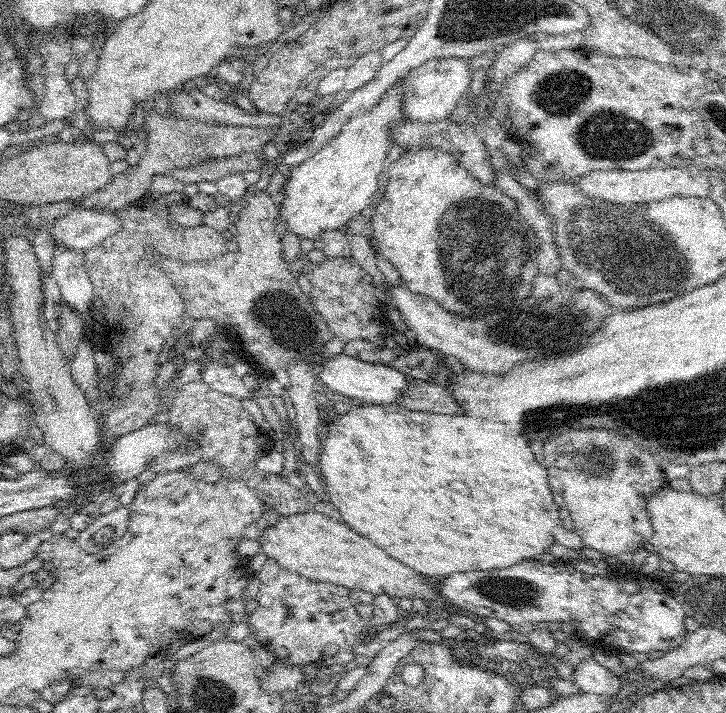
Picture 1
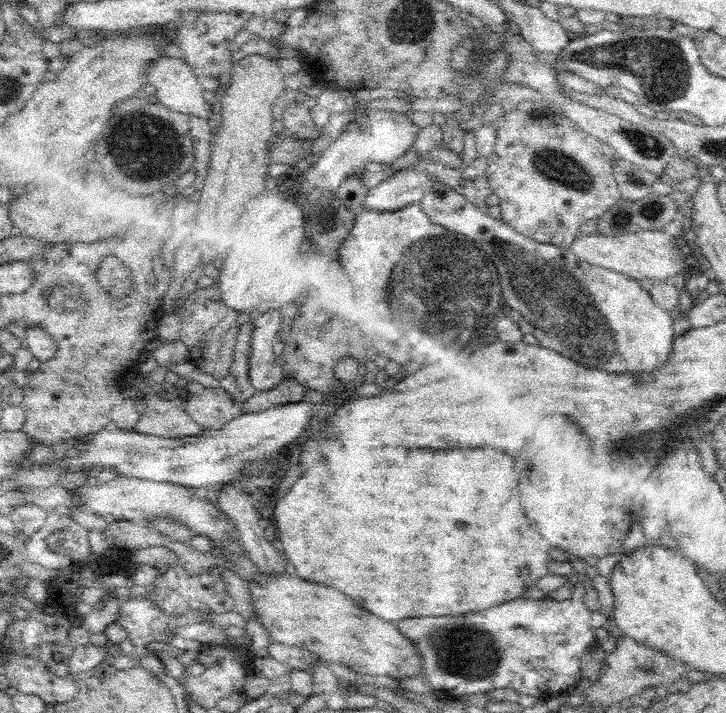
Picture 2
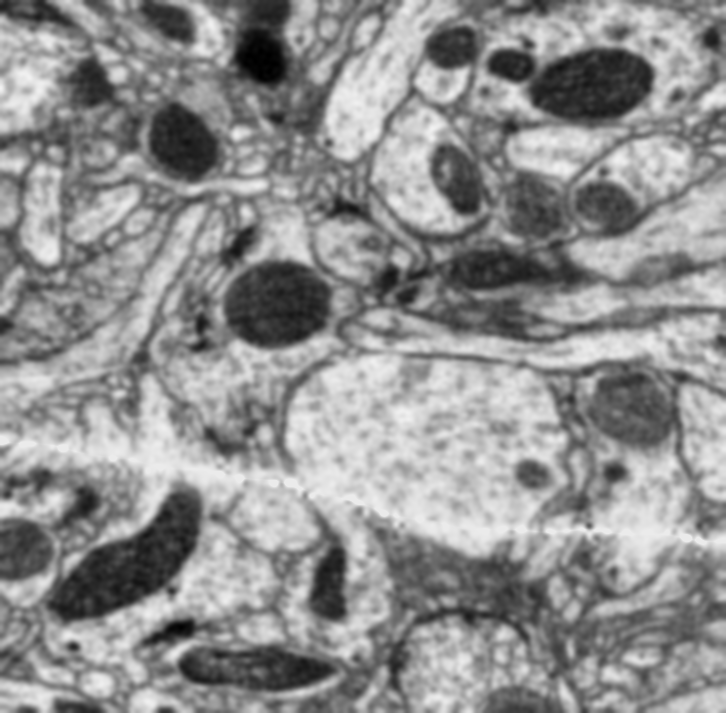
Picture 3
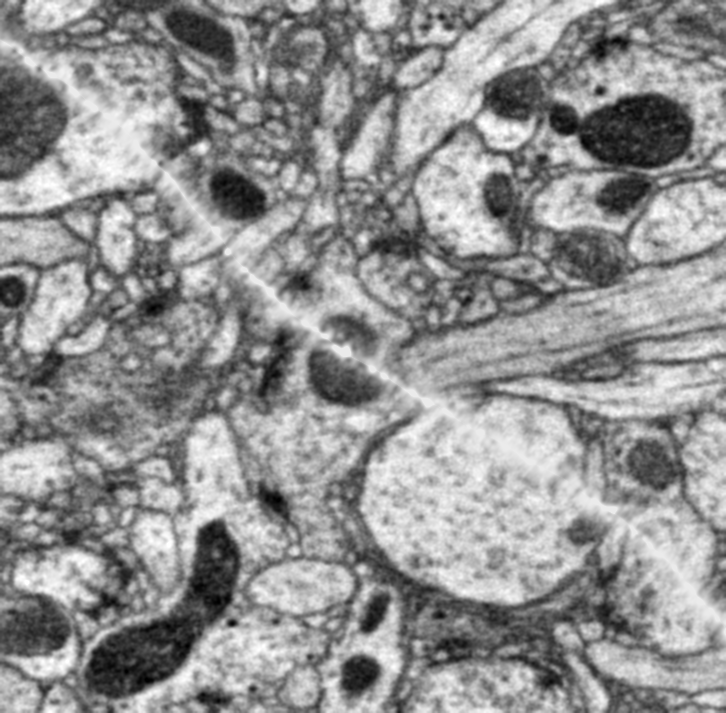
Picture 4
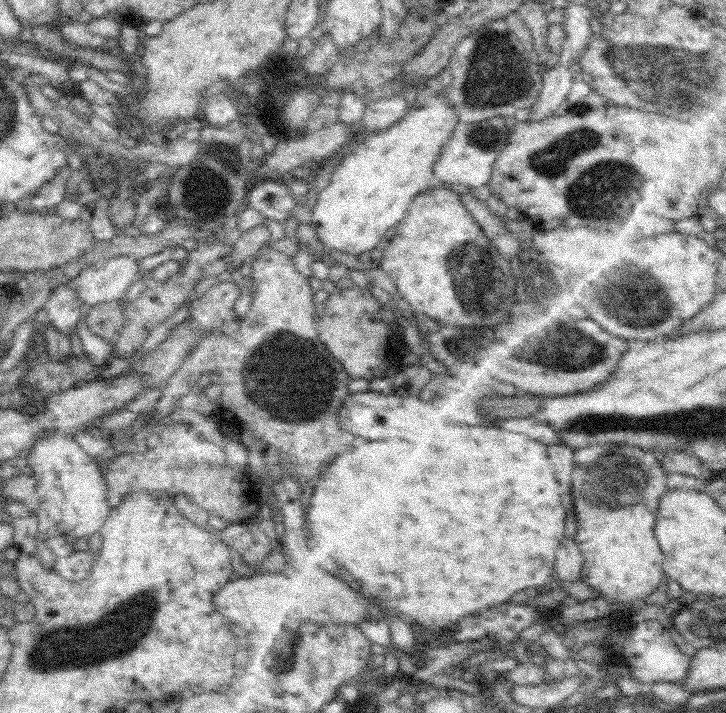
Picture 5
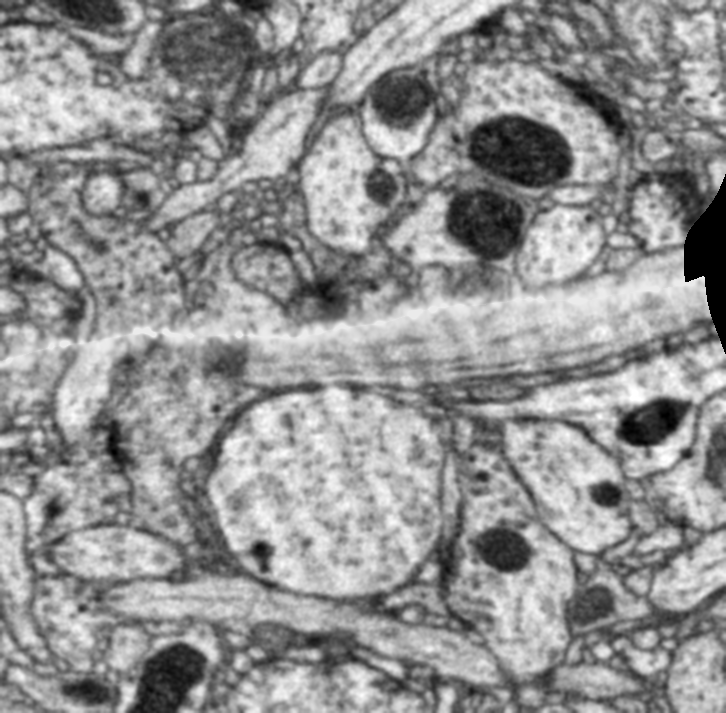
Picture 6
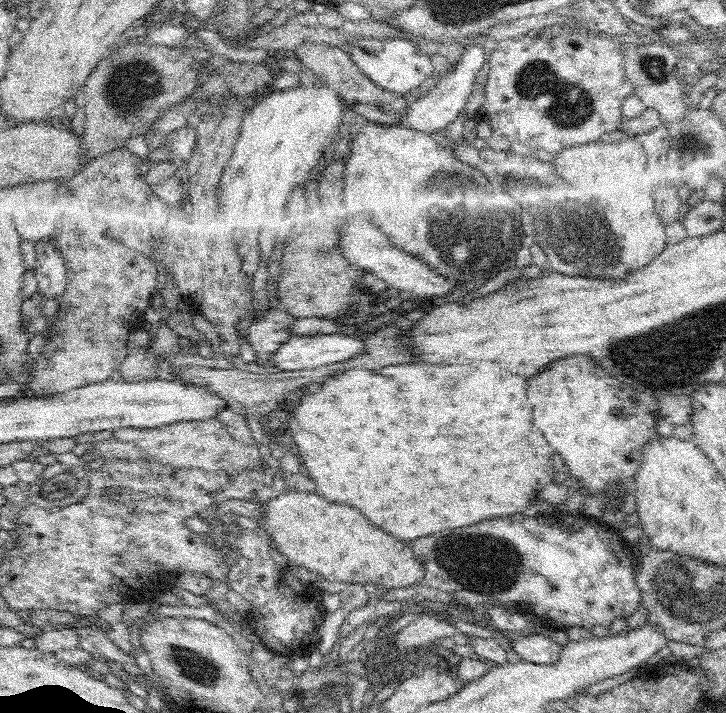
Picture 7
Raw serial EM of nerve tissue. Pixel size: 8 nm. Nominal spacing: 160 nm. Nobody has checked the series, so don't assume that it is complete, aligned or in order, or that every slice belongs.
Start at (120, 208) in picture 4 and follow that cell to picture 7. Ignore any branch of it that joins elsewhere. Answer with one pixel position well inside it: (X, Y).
(51, 271)

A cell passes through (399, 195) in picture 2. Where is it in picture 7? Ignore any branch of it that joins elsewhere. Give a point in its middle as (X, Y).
(435, 112)

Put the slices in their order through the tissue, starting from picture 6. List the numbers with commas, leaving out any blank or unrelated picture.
6, 4, 3, 5, 1, 7, 2

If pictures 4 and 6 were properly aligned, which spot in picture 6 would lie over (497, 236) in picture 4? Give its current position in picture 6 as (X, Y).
(385, 251)

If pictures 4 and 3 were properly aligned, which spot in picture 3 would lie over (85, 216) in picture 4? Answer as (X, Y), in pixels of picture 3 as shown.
(4, 163)

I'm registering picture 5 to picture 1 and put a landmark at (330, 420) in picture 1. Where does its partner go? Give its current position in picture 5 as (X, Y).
(329, 478)

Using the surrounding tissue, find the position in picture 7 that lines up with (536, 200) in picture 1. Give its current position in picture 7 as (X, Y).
(493, 174)

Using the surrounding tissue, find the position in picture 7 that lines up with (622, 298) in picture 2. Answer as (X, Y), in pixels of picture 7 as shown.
(628, 218)

